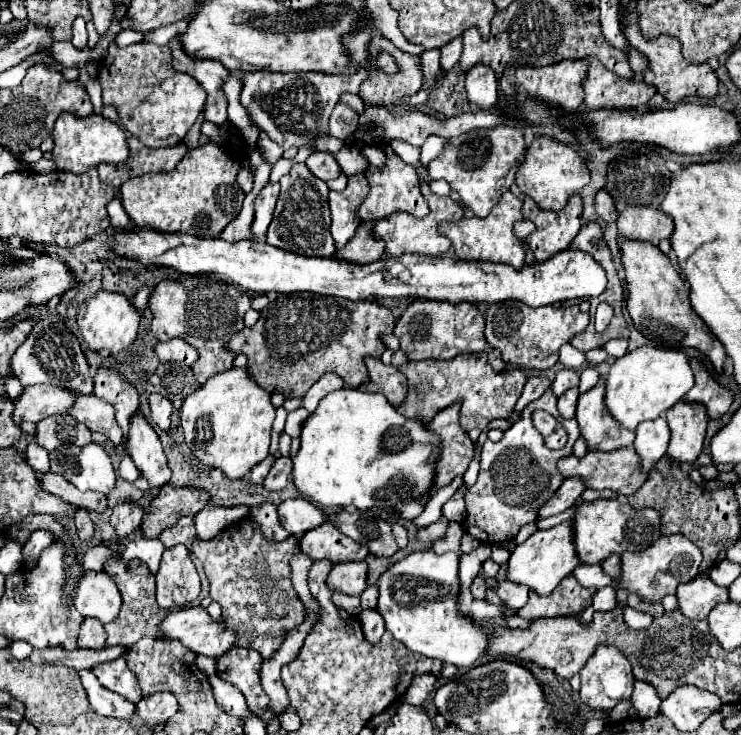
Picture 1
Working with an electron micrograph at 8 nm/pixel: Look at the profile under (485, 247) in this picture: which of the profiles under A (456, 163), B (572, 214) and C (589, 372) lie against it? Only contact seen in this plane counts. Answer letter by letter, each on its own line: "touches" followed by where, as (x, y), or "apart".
A: touches (491, 208)
B: touches (521, 207)
C: apart

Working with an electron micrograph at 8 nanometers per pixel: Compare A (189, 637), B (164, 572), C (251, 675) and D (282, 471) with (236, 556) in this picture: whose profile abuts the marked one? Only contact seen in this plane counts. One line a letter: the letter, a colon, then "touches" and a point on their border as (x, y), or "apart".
A: touches (231, 631)
B: touches (192, 557)
C: touches (251, 649)
D: apart

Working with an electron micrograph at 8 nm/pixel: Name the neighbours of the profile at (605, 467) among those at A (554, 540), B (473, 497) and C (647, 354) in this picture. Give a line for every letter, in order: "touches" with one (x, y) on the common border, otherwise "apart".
A: apart
B: touches (557, 466)
C: apart

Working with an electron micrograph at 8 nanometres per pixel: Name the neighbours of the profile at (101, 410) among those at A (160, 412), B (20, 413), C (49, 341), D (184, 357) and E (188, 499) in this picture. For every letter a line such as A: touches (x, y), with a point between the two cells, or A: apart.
A: apart
B: touches (71, 404)
C: touches (85, 394)
D: apart
E: apart

